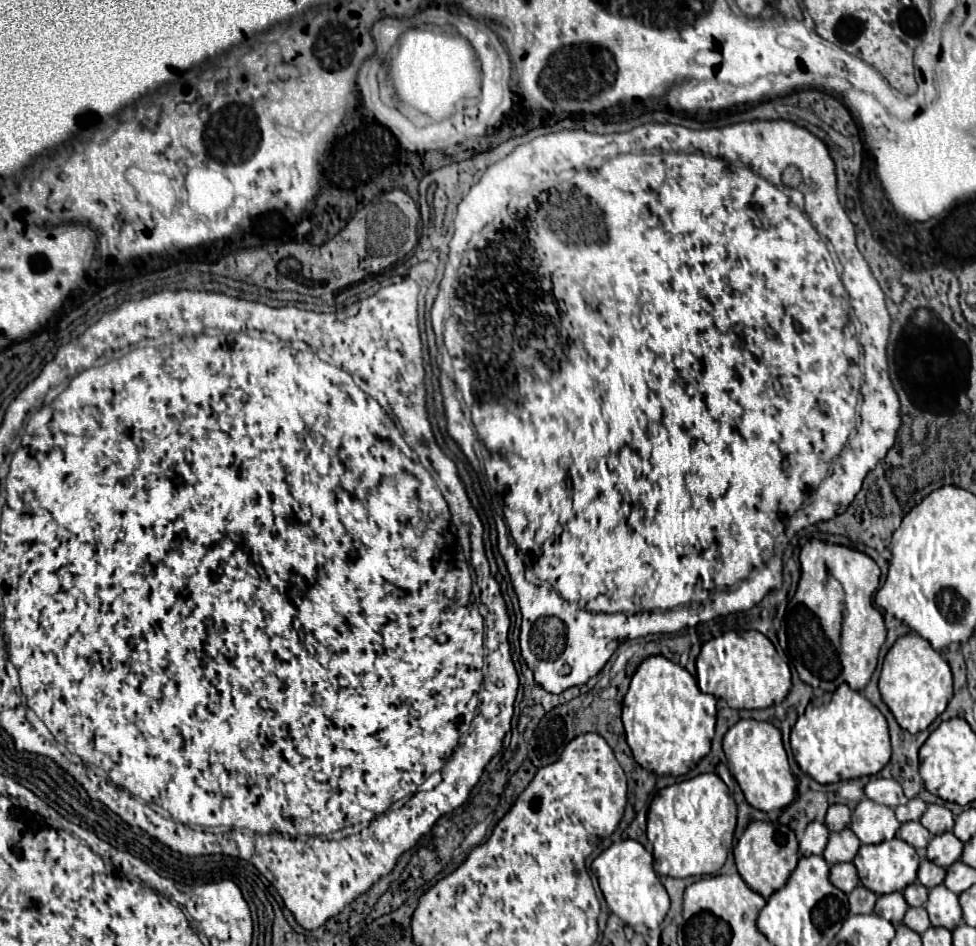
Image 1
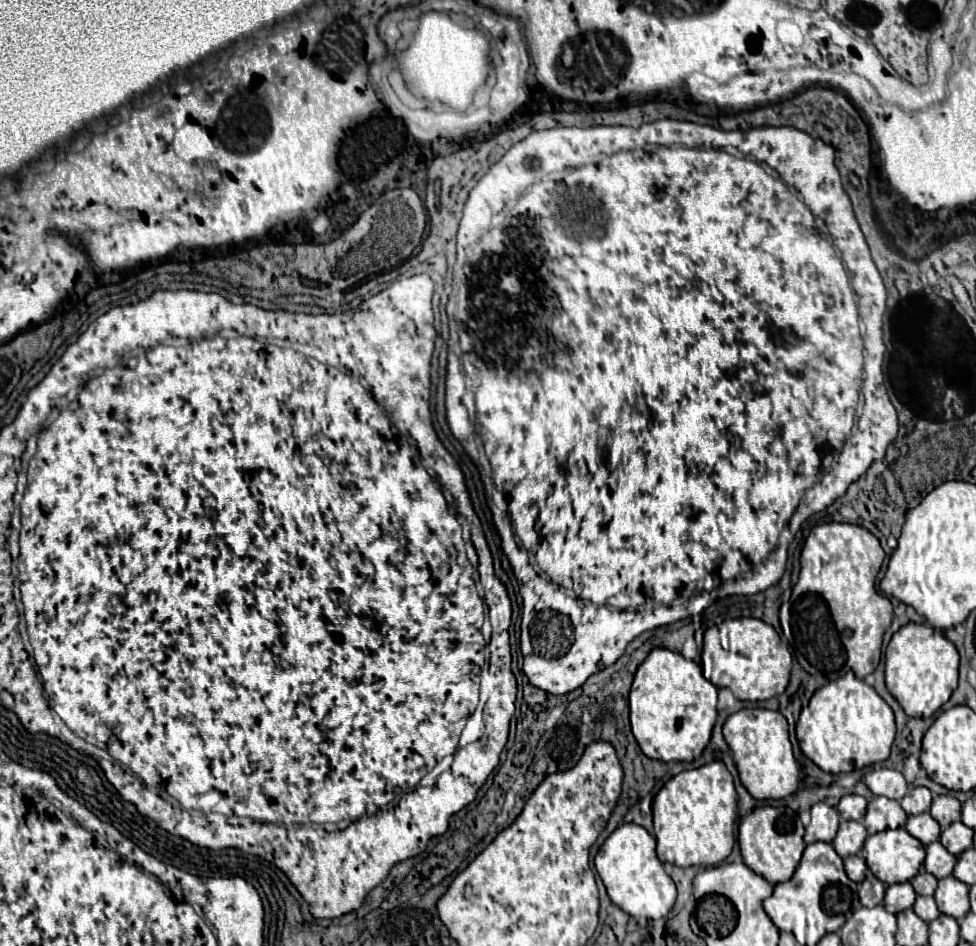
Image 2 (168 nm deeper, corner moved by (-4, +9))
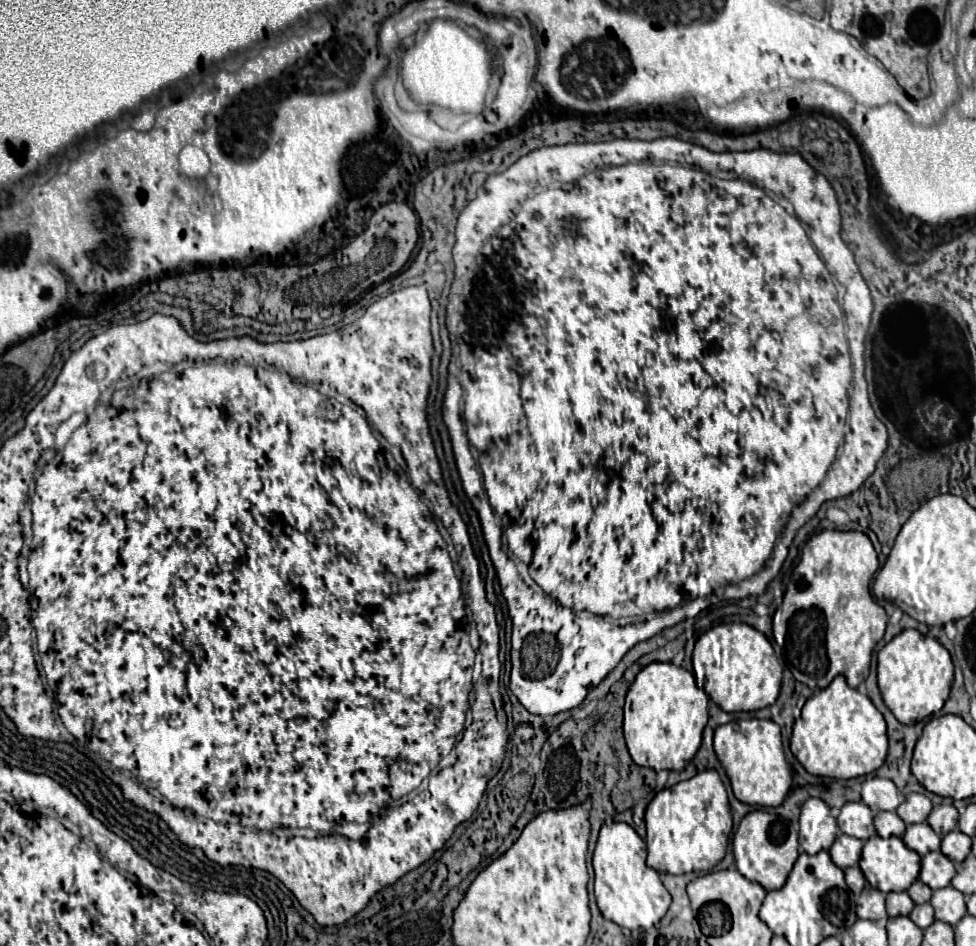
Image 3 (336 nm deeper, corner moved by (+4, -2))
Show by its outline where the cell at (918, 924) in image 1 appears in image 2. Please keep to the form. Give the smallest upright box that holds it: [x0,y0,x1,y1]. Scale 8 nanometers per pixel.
[913,897,939,923]

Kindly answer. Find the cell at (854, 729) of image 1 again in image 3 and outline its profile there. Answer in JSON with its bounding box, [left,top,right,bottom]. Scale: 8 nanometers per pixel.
[791,676,889,780]

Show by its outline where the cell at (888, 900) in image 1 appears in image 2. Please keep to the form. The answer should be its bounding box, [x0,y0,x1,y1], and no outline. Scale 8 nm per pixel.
[883,881,915,913]

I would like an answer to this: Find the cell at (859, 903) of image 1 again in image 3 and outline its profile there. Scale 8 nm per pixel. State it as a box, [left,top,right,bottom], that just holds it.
[857,884,885,920]

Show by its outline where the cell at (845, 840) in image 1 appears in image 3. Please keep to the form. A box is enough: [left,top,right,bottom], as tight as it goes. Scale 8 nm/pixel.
[829,834,863,868]

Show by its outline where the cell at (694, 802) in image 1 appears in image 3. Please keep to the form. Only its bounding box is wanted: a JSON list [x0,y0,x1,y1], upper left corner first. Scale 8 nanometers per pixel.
[645,770,731,874]

